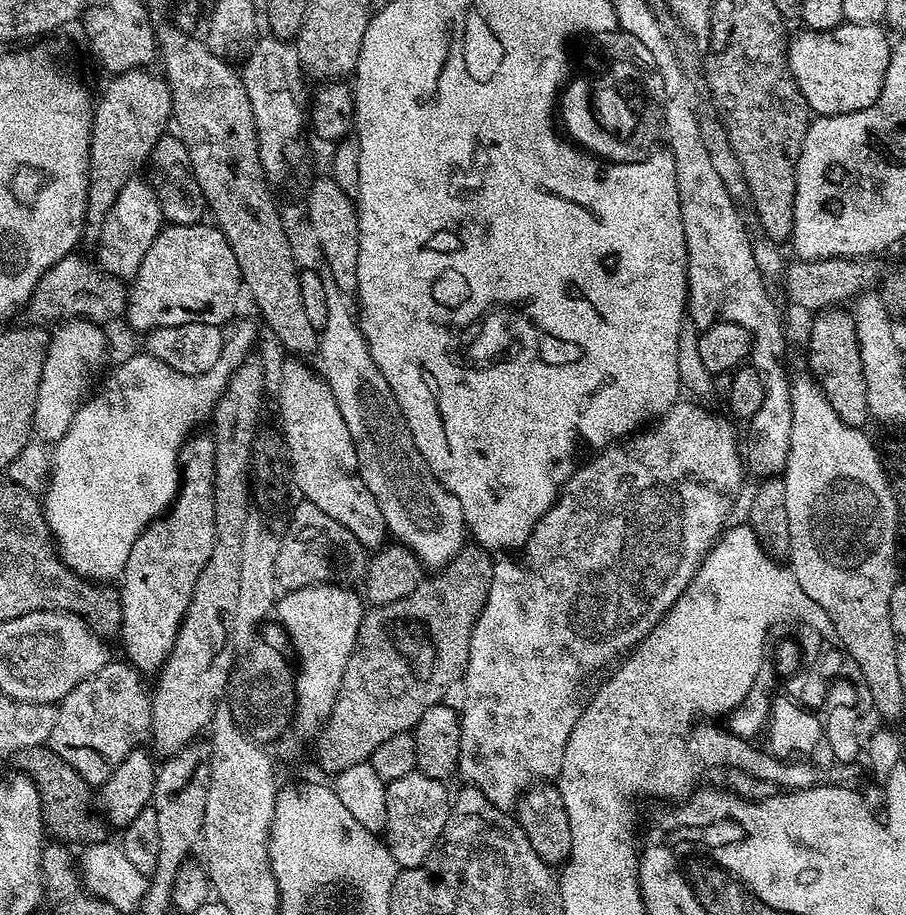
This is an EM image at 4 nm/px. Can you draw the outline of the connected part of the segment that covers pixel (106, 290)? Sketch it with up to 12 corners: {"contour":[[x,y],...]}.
{"contour":[[79,254],[32,291],[29,325],[125,315],[128,288]]}

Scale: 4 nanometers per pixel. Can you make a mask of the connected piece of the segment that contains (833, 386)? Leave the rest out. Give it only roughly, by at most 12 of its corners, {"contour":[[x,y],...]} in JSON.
{"contour":[[821,311],[808,368],[846,426],[869,423],[851,311]]}

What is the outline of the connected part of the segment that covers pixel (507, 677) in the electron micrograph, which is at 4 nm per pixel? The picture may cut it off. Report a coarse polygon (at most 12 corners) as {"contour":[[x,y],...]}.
{"contour":[[677,402],[493,563],[461,781],[552,782],[684,593],[746,464]]}

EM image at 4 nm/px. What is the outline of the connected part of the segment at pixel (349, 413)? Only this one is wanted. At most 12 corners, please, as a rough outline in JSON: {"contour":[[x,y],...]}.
{"contour":[[331,278],[318,368],[389,537],[425,569],[466,543]]}

